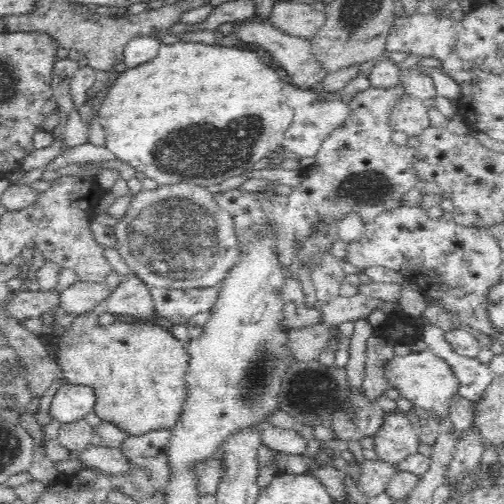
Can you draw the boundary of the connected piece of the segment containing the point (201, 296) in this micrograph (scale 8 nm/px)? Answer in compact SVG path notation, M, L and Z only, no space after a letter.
M219 285L208 288L163 289L151 287L155 314L173 324L185 324L194 314L209 311Z

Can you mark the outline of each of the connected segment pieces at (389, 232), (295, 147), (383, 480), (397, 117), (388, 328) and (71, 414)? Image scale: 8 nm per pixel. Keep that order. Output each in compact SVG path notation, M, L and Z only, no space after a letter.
M401 203L391 209L377 212L366 223L362 236L350 242L346 260L363 270L370 266L382 265L399 272L402 276L414 279L418 290L428 303L440 303L443 309L454 313L454 317L451 317L454 324L468 324L484 332L492 340L498 340L496 336L499 336L500 329L490 320L488 298L492 288L500 284L501 252L498 239L490 233L489 227L458 225L450 218L432 219L428 217L426 209Z
M341 99L307 103L296 110L282 144L298 158L316 156L324 140L334 130L342 128L352 115L351 104Z
M366 459L359 467L359 475L356 480L360 494L368 500L384 493L388 479L395 472L396 468L382 459Z
M404 94L388 115L389 129L414 138L431 125L427 110L418 98Z
M394 310L387 314L387 318L374 328L374 334L383 337L393 345L407 344L408 341L416 340L420 333L418 318L411 318L403 311Z
M64 382L57 389L49 411L52 413L52 418L60 423L69 423L90 414L96 402L96 391L90 385Z

